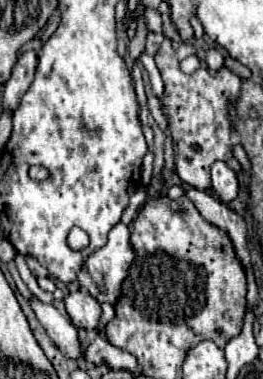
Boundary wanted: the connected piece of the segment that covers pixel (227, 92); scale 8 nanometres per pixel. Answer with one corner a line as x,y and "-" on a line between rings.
165,39
155,53
155,63
165,85
161,107
163,115
169,119
169,135
173,139
177,175
183,183
201,191
209,191
209,167
215,161
231,159
233,121
229,121
229,97
241,89
241,79
227,67
217,73
209,73
207,67
201,67
197,73
185,75
179,69
179,63
195,53
197,49
191,43
183,43
175,51
171,47
171,41

